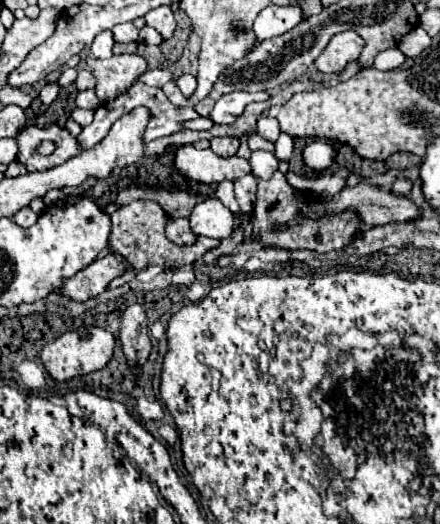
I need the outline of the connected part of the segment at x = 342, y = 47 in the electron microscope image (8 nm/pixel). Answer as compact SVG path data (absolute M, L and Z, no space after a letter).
M355 31L337 33L329 41L325 51L319 55L319 59L315 61L315 67L321 73L341 73L347 67L347 63L359 57L363 47L365 47L365 41Z

